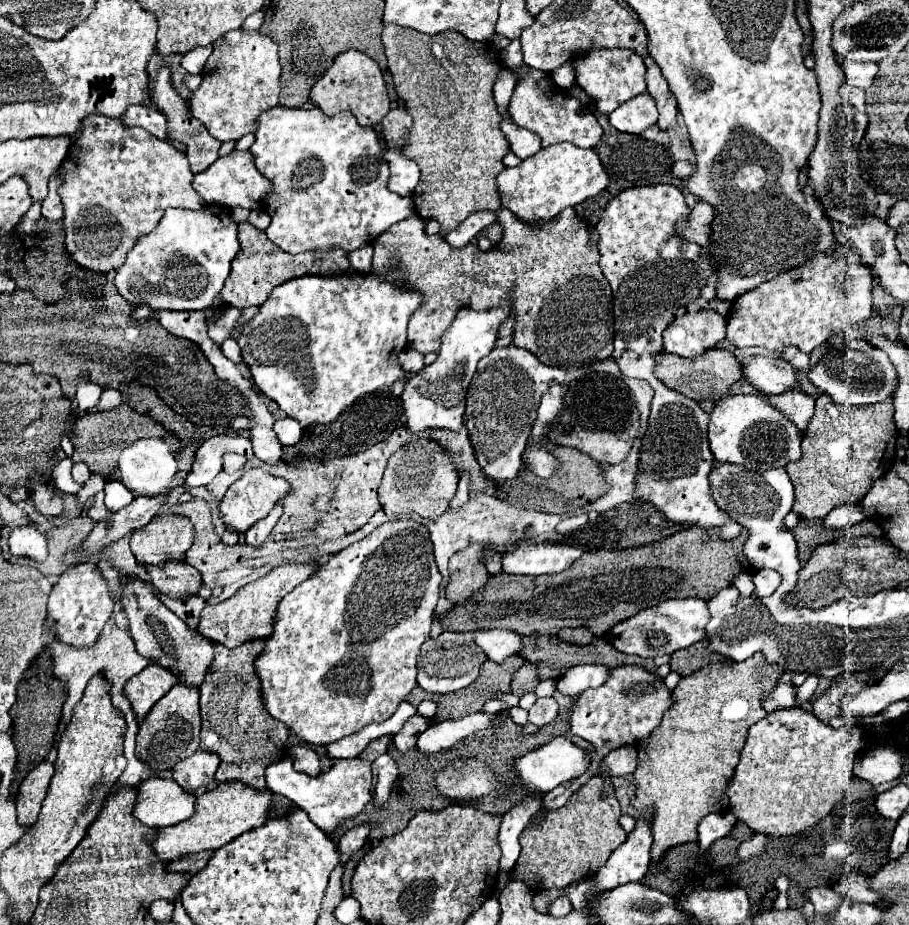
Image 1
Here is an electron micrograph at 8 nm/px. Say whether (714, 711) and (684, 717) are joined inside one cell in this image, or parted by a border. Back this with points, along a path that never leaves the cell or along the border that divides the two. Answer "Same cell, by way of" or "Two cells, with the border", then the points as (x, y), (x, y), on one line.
Same cell, by way of (714, 712)

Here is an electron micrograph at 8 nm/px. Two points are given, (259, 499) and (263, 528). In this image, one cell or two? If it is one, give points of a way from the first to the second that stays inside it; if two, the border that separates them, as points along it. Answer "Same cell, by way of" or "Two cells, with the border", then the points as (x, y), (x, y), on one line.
Two cells, with the border (246, 532), (254, 524), (257, 524), (261, 519), (264, 519), (269, 514), (269, 511), (272, 511), (272, 508), (275, 506), (275, 503), (281, 501)

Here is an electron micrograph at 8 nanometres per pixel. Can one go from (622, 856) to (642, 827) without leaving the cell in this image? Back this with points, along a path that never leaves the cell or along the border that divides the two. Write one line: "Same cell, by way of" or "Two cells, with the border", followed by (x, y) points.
Same cell, by way of (631, 842)

